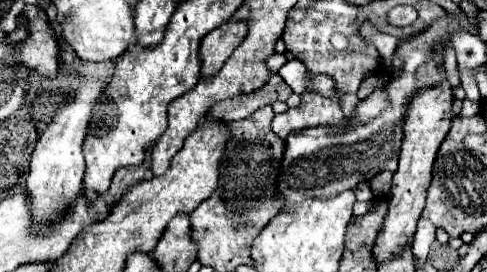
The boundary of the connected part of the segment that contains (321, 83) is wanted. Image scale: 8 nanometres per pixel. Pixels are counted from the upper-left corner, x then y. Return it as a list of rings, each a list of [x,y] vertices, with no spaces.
[[[288,60],[280,70],[278,74],[282,76],[282,80],[296,92],[296,94],[302,94],[304,90],[318,90],[322,94],[328,94],[332,96],[332,90],[334,90],[334,82],[332,78],[320,74],[320,76],[312,76],[302,62],[296,62],[296,60]]]

